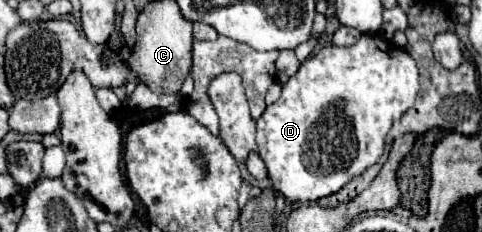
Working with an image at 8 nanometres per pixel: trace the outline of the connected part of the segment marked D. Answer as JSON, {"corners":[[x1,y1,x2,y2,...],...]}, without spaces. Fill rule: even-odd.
{"corners":[[363,34,359,42,349,48,323,46,315,56,301,62,297,74,283,84,281,98,267,106,257,118,259,156,267,166,273,188,291,202,317,202,327,194,339,192,351,178,363,174,363,170,379,162,385,150,387,132,391,130,393,122,413,106,417,92,419,68,415,60,407,52,391,46,391,42,385,42,379,34],[379,44,389,44,389,54,381,50],[343,106,355,106,355,120,345,116]]}

